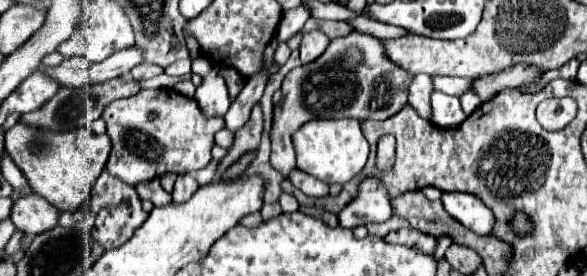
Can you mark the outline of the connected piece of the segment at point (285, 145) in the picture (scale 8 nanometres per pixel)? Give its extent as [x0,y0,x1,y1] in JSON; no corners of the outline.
[271,32,409,178]

